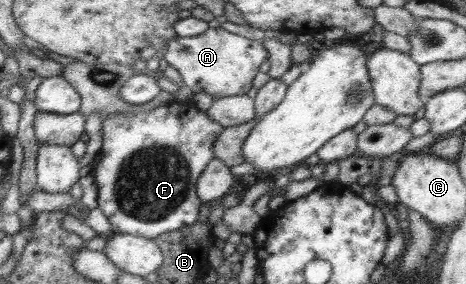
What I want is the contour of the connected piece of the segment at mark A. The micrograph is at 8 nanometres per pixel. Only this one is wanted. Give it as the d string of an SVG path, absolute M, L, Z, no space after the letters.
M208 28L199 36L175 36L168 40L164 59L176 68L183 78L183 85L193 94L209 94L214 100L227 96L246 95L254 86L253 78L259 68L269 60L264 41L251 40L231 34L223 28Z

